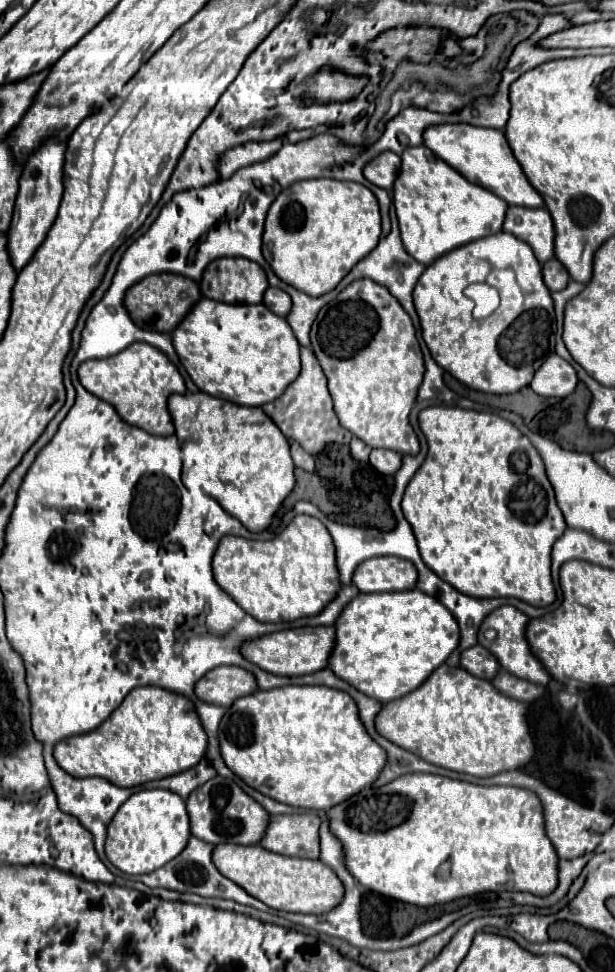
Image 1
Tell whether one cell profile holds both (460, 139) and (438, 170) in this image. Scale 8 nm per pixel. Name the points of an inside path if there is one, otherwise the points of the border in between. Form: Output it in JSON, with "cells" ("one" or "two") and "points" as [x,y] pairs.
{"cells":"two","points":[[424,144],[431,151],[434,151],[435,155],[439,156],[439,159],[445,161],[447,165],[462,173],[463,177],[477,185]]}

